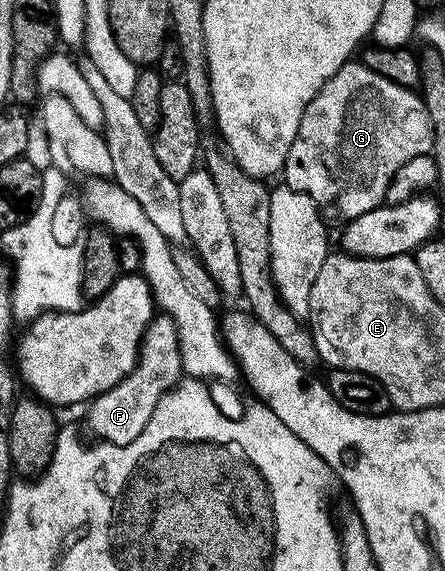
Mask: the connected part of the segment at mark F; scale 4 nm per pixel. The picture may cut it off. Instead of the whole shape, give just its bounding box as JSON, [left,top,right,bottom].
[88,316,183,445]

